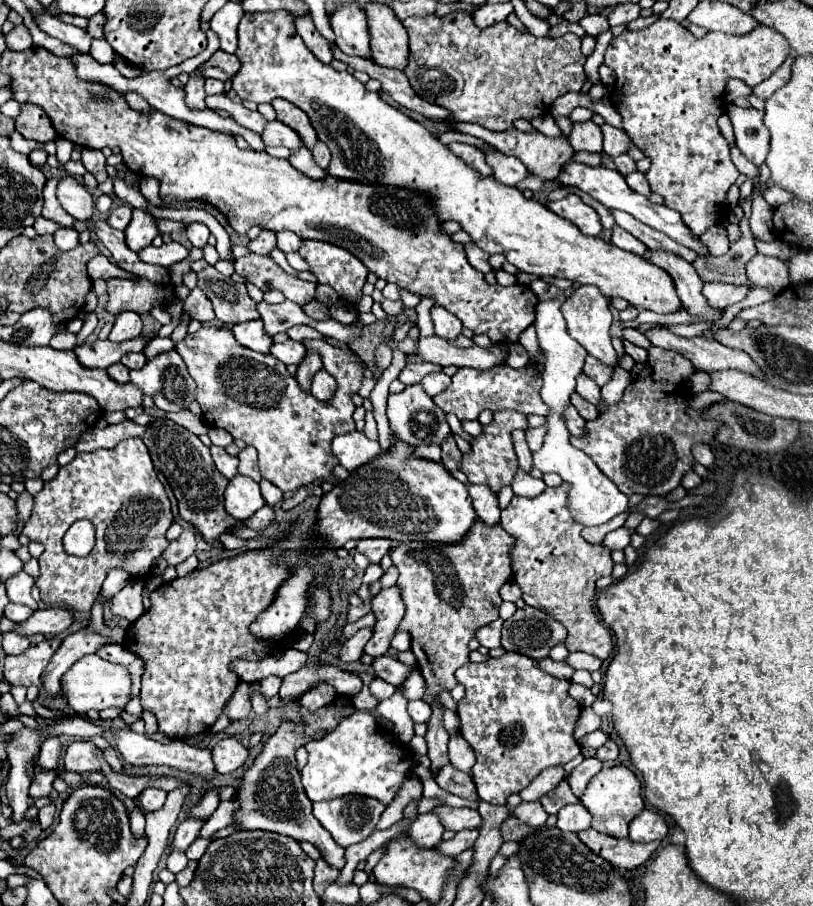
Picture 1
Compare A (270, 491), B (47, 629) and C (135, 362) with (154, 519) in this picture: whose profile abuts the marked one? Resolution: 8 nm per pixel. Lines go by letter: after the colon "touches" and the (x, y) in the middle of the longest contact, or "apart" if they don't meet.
A: apart
B: touches (59, 605)
C: apart

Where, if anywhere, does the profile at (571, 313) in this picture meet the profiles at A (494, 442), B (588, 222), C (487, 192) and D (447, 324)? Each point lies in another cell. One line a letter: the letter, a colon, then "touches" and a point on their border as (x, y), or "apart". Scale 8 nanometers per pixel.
A: apart
B: apart
C: touches (598, 288)
D: apart

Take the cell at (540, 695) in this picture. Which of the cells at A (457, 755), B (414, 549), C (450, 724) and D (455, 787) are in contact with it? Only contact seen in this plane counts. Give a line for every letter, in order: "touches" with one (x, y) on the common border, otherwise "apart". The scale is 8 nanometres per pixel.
A: touches (471, 749)
B: touches (457, 669)
C: touches (459, 721)
D: touches (475, 786)

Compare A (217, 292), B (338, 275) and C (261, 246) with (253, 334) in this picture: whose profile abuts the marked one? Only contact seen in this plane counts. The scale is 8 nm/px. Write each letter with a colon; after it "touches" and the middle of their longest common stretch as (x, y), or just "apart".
A: touches (245, 321)
B: apart
C: apart

